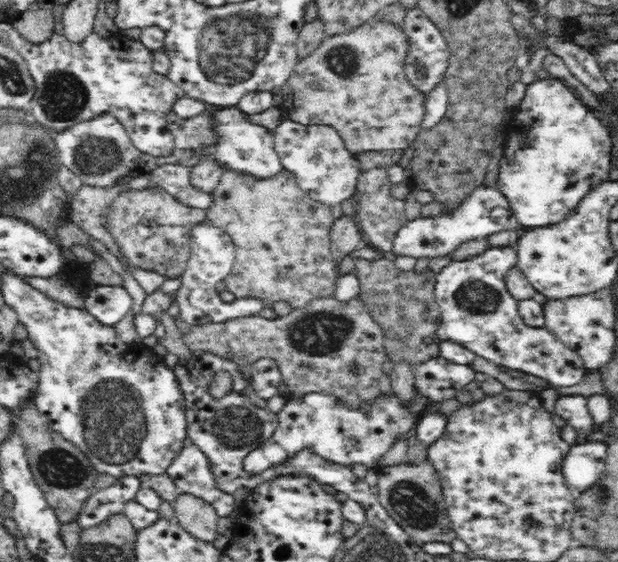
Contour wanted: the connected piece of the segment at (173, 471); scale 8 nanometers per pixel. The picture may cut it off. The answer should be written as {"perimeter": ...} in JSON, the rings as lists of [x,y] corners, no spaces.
{"perimeter":[[[198,445],[186,446],[167,473],[174,479],[180,492],[198,495],[212,503],[220,516],[237,514],[241,507],[241,501],[235,495],[220,487],[214,473],[214,461]]]}

